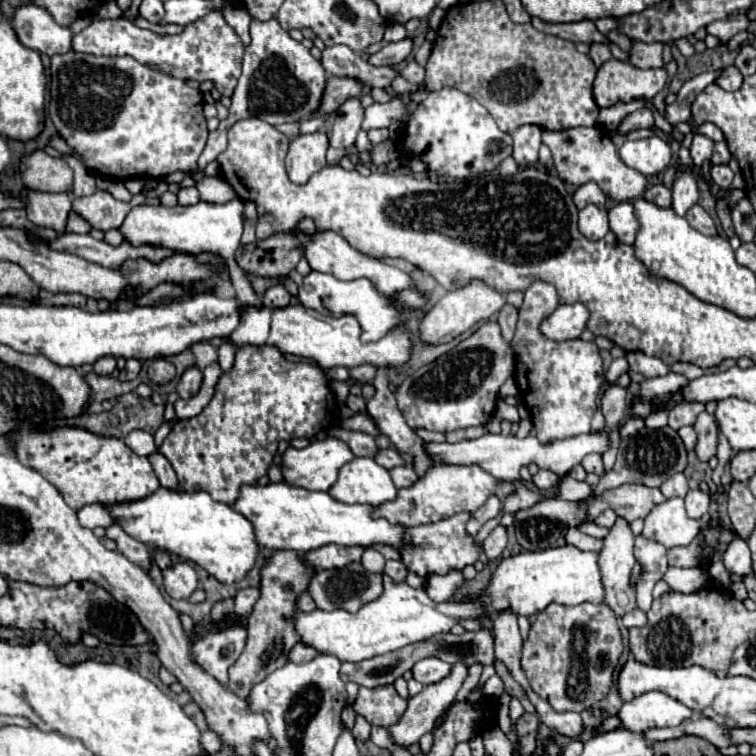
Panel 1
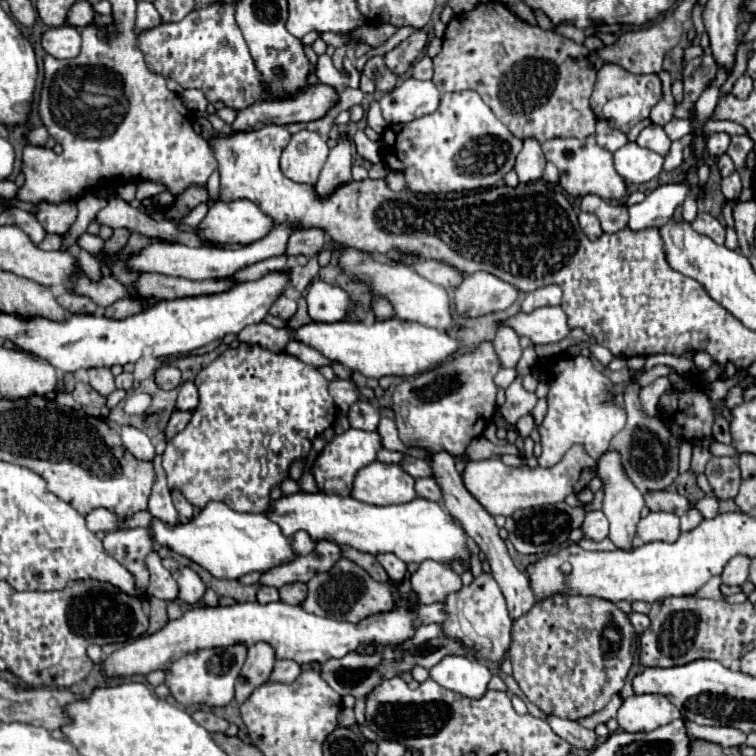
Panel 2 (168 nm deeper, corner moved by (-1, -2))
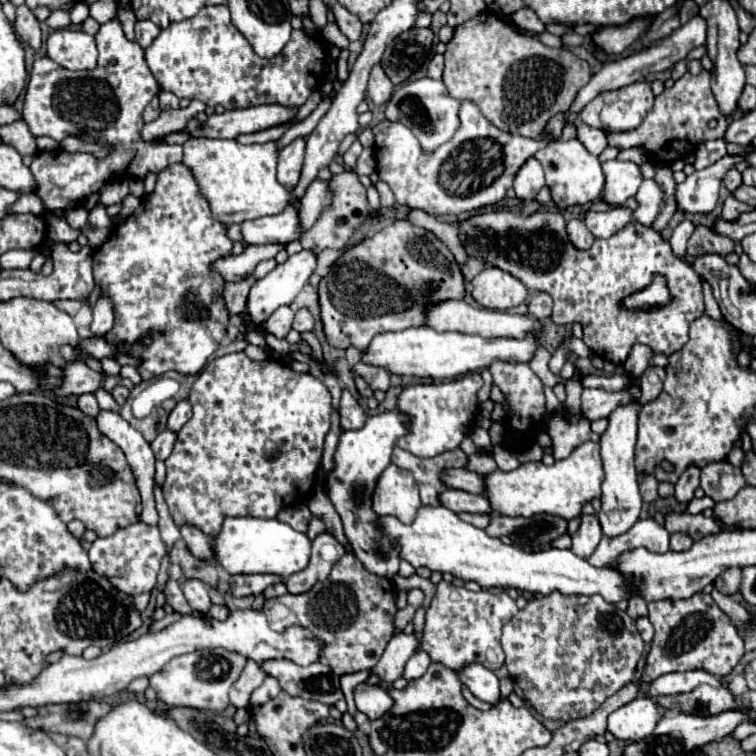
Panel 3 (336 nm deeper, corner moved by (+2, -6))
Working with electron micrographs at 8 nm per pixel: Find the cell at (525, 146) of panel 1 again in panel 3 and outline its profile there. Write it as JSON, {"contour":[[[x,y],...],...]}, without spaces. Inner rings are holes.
{"contour":[[[528,158],[516,178],[514,178],[514,190],[516,190],[516,196],[522,198],[522,200],[534,200],[538,190],[544,186],[544,170],[542,170],[542,164],[536,160],[536,158]]]}

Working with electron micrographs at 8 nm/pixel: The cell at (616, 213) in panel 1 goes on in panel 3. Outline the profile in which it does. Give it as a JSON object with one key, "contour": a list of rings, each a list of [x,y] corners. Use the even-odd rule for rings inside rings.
{"contour":[[[726,154],[716,164],[688,174],[686,180],[676,184],[676,190],[674,190],[674,202],[678,210],[680,212],[700,212],[700,214],[712,212],[718,204],[718,190],[720,190],[724,172],[740,160],[742,156]]]}

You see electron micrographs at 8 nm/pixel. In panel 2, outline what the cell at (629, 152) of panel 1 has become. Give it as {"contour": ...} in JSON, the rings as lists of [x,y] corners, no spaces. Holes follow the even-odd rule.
{"contour":[[[635,142],[619,148],[613,154],[613,158],[615,158],[615,170],[621,174],[627,186],[649,182],[655,176],[659,176],[663,168],[663,156],[647,148],[641,148]]]}

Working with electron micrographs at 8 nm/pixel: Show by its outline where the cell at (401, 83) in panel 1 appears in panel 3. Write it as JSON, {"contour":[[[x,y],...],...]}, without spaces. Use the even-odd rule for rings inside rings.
{"contour":[[[376,64],[370,72],[370,80],[368,80],[368,96],[372,98],[374,104],[386,104],[392,96],[394,84],[392,80],[386,76],[386,72],[382,70],[380,64]]]}

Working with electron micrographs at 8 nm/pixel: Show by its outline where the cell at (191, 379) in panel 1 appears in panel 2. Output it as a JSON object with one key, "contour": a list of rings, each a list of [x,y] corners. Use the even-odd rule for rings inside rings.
{"contour":[[[185,382],[179,390],[179,398],[177,398],[177,408],[181,412],[191,412],[195,406],[199,404],[199,396],[197,396],[197,388],[193,382]]]}

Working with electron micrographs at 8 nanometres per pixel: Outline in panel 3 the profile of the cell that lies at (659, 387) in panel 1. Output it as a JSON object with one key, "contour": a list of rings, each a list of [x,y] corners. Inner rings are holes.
{"contour":[[[658,366],[648,368],[648,370],[640,376],[640,388],[642,388],[640,404],[642,404],[642,406],[658,398],[658,394],[662,392],[664,378],[666,378],[666,370],[664,370],[664,368],[658,368]]]}

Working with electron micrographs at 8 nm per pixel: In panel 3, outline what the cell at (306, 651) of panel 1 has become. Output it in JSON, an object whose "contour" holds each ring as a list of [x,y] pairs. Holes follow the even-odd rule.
{"contour":[[[266,676],[264,684],[252,692],[250,704],[264,704],[264,702],[268,702],[268,700],[276,698],[280,692],[282,692],[280,682],[278,682],[276,678],[272,678],[272,676]]]}

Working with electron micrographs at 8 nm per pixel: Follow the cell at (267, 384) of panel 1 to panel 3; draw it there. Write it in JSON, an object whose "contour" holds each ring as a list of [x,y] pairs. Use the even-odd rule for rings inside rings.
{"contour":[[[244,352],[214,358],[192,384],[192,418],[178,432],[172,454],[166,458],[164,500],[176,526],[188,522],[206,536],[220,532],[226,516],[274,518],[280,508],[308,500],[312,476],[320,464],[324,438],[330,430],[330,390],[312,374],[298,374],[280,360],[250,360]]]}

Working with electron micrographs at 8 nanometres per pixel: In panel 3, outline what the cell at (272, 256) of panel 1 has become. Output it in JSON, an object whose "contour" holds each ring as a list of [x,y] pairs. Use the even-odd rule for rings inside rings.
{"contour":[[[342,172],[338,176],[332,176],[332,190],[334,190],[334,204],[332,208],[324,210],[320,220],[316,220],[316,224],[302,234],[300,244],[304,250],[310,250],[314,254],[318,254],[324,248],[334,248],[340,250],[348,238],[352,236],[352,232],[368,218],[370,208],[368,208],[368,200],[366,200],[366,188],[360,184],[358,174],[356,172]]]}

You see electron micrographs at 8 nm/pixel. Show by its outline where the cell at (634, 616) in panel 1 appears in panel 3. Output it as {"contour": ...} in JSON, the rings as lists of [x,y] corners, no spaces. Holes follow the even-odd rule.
{"contour":[[[638,618],[638,620],[636,620],[636,628],[638,628],[638,632],[640,632],[640,636],[642,636],[644,642],[650,642],[650,640],[652,640],[654,628],[652,628],[652,624],[650,624],[648,618]]]}

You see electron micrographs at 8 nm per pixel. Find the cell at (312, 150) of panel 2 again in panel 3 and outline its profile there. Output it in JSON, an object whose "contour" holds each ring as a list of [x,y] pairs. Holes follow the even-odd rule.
{"contour":[[[296,138],[292,144],[280,150],[278,156],[278,180],[280,184],[288,188],[296,188],[300,174],[302,174],[302,162],[304,162],[304,148],[306,140]]]}

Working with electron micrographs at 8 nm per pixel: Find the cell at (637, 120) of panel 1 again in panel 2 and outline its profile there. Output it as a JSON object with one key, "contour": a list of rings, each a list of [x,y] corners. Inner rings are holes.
{"contour":[[[599,120],[597,122],[595,136],[597,136],[597,144],[601,148],[607,148],[609,152],[617,152],[621,146],[627,144],[627,136],[621,130],[613,128],[607,120]]]}

